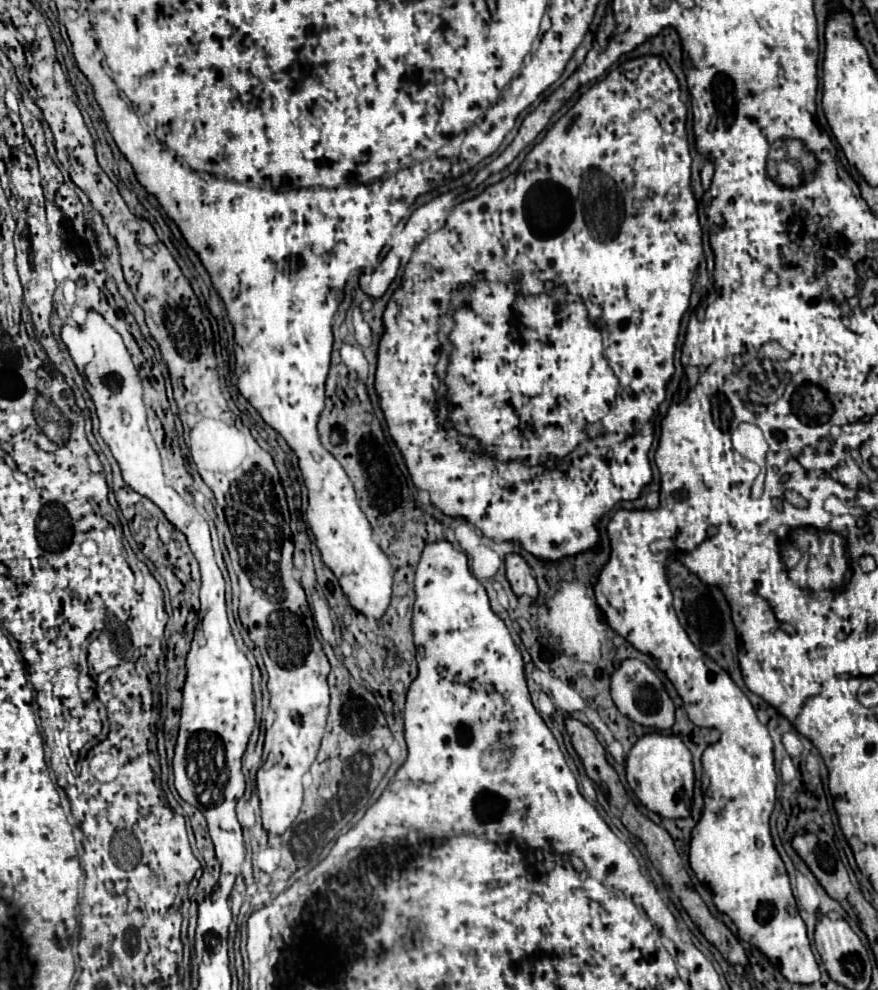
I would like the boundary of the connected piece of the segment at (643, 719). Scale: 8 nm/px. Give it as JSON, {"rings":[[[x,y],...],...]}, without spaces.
{"rings":[[[623,660],[619,668],[611,676],[611,696],[615,706],[621,714],[629,716],[633,722],[641,726],[651,726],[659,730],[667,730],[675,722],[675,706],[669,700],[669,694],[665,692],[663,682],[657,678],[657,674],[641,660]]]}

